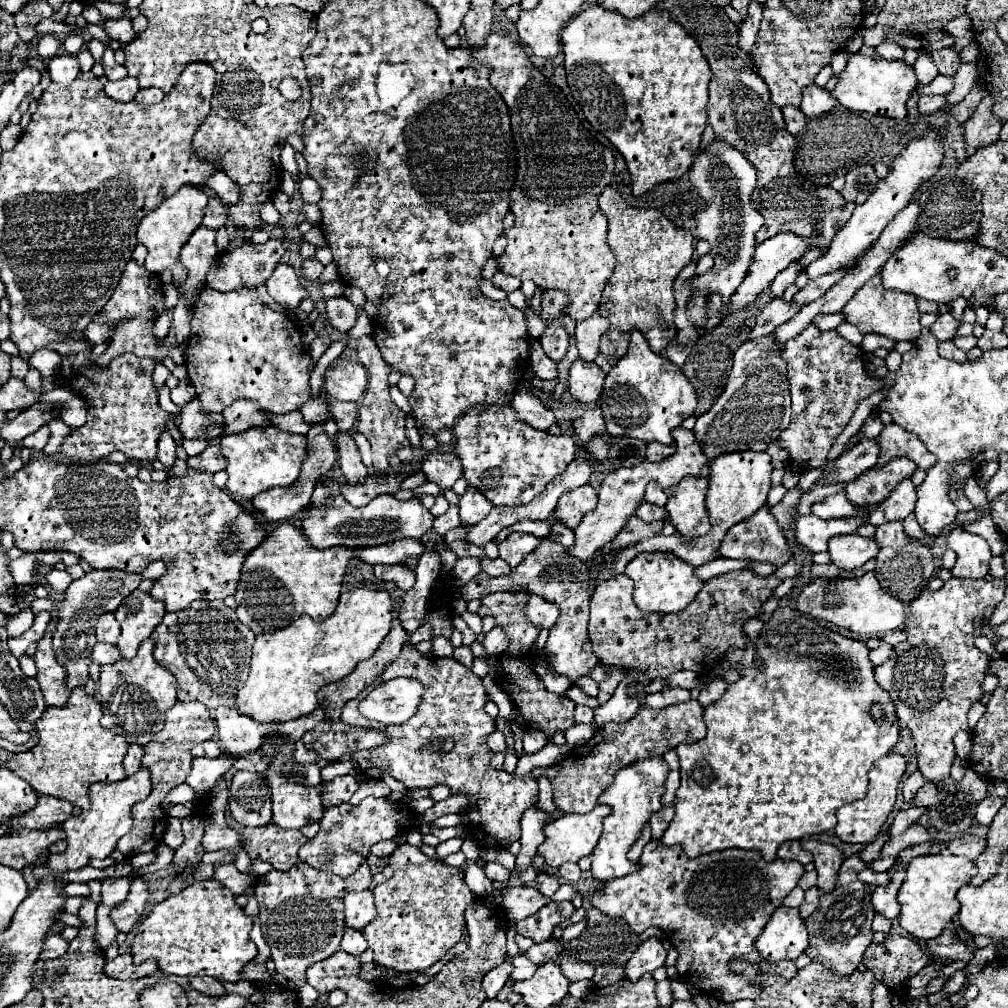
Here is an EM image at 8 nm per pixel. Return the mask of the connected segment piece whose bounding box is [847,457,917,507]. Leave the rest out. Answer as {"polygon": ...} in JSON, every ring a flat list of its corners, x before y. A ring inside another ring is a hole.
{"polygon":[[895,457,883,467,867,469,859,475,859,479,853,479,847,483,847,499,861,507,875,507,879,505,899,479,911,477,915,471,915,463,907,457]]}

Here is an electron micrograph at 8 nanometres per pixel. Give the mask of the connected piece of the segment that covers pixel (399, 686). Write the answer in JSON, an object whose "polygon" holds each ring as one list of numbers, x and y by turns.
{"polygon":[[397,677,371,689,359,703,359,713,383,725,405,723,415,713,419,695,423,695,423,687,417,679]]}

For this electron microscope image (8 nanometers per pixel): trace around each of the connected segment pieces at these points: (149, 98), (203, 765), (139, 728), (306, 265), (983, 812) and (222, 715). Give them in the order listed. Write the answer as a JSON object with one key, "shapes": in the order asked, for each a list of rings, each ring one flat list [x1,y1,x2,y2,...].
{"shapes":[[[155,87,139,89,137,95,135,95,135,103,141,103,141,105,153,105,153,103,159,103,163,97,165,97,165,93,163,93,161,89,155,89]],[[219,755,217,759,193,759,187,785,201,795,207,789,211,789,217,783,217,779,229,771,231,765,233,761,227,755]],[[145,639,135,659,121,659,119,663,101,667,97,699,103,707,103,727,123,735,127,743,145,745,153,739,155,733,163,729,165,711,177,703,175,677,171,675,171,671,167,671,153,659,153,641]],[[315,257,305,259,305,261,303,261,303,273,305,273,307,279,317,281,317,277,323,273,323,265,321,265,321,261,317,261]],[[987,795,987,797,977,805,977,809,975,809,975,819,977,819,981,825,991,825,993,817,997,815,999,807,1003,807,1003,803,1005,803,1005,799]],[[219,706,213,712,221,749,231,755,253,755,263,741,263,735,273,733,271,723,257,723,249,715,239,715,235,709]]]}

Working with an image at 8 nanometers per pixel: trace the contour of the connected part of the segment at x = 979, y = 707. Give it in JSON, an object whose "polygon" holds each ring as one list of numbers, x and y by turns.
{"polygon":[[979,700,975,702,972,706,971,709,968,712,968,728,970,730,973,730,975,725,977,724,978,720,980,717,982,717,983,713,985,712,985,704]]}

